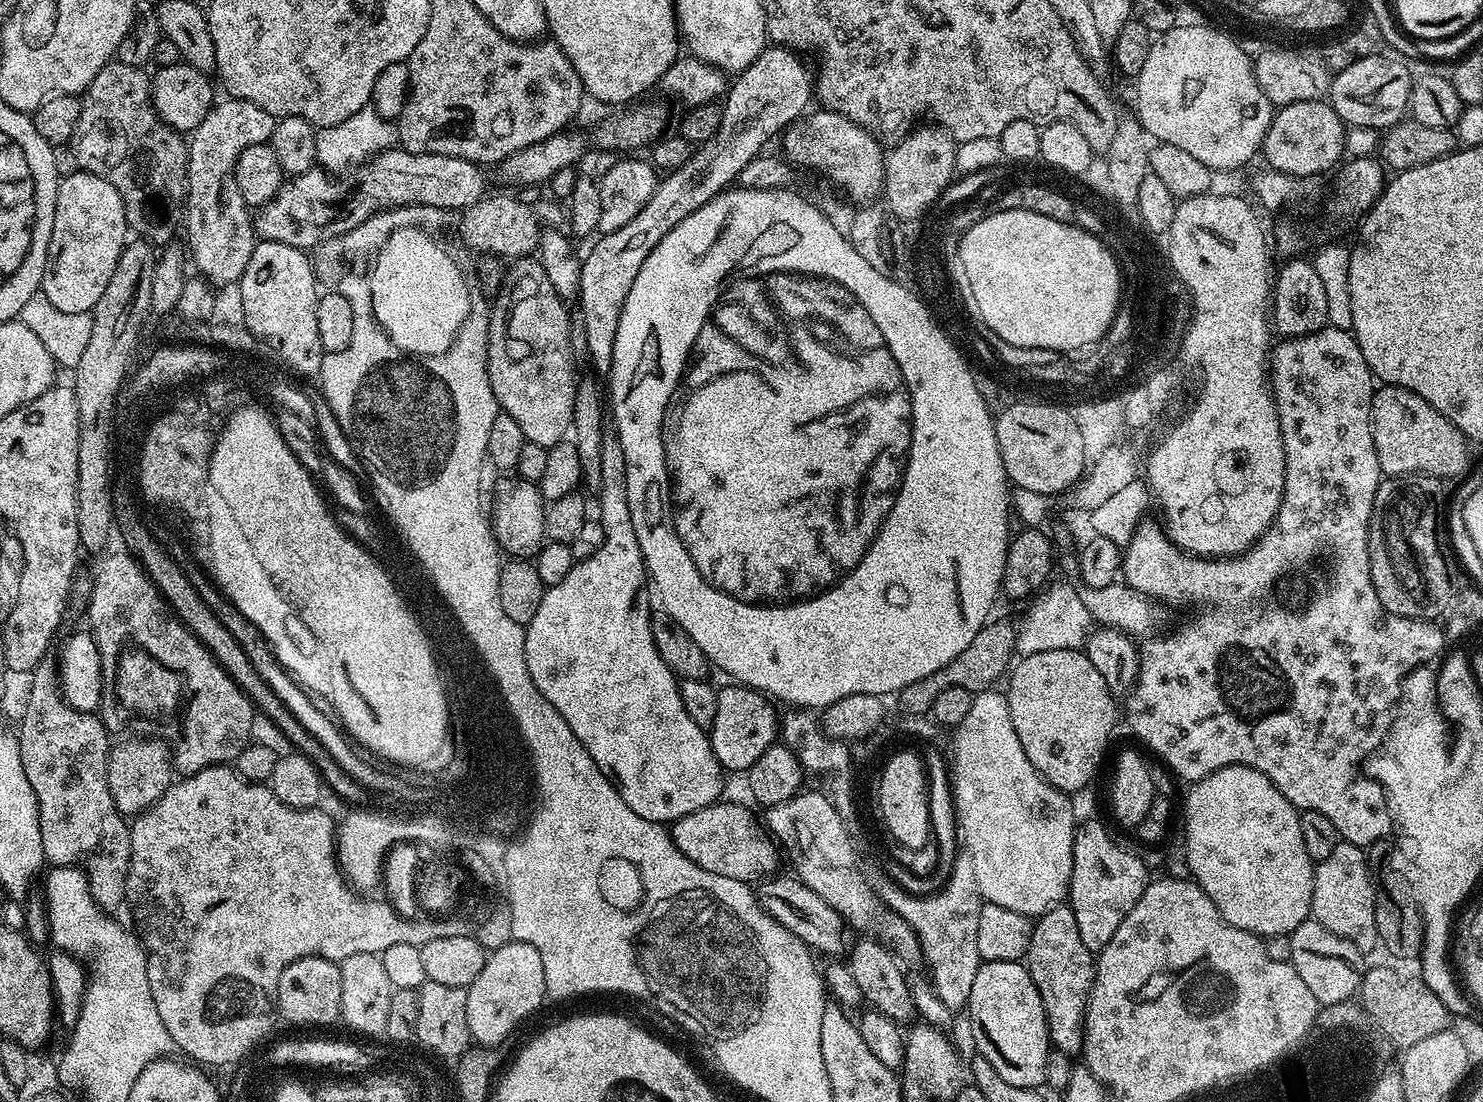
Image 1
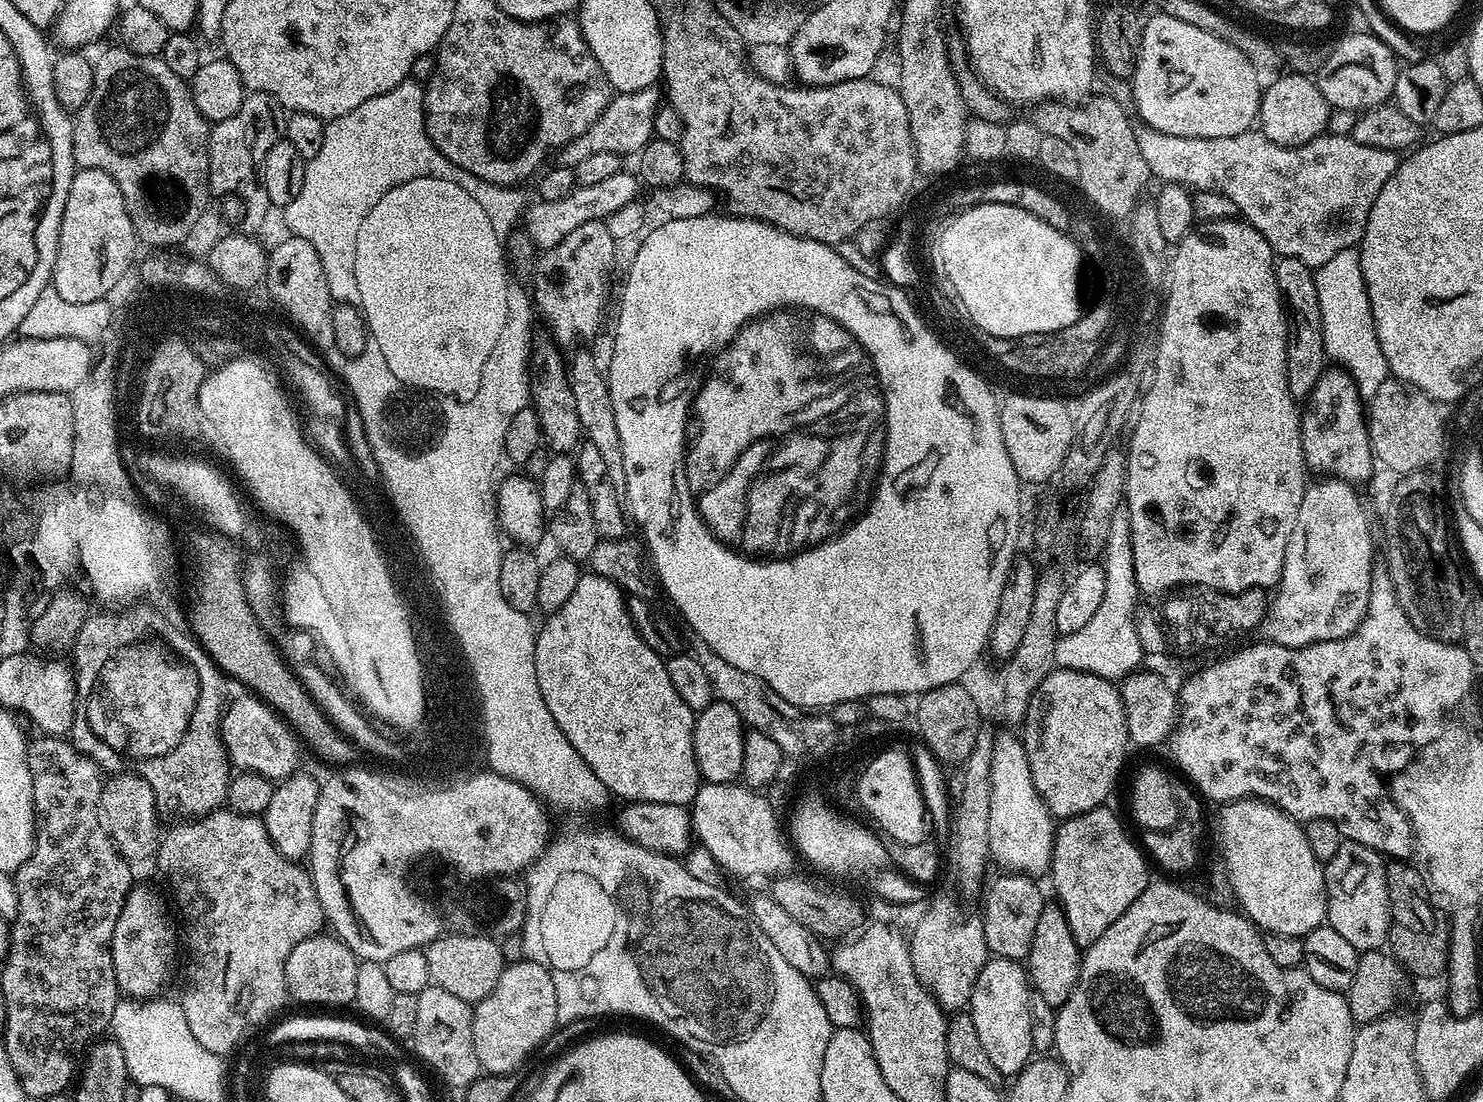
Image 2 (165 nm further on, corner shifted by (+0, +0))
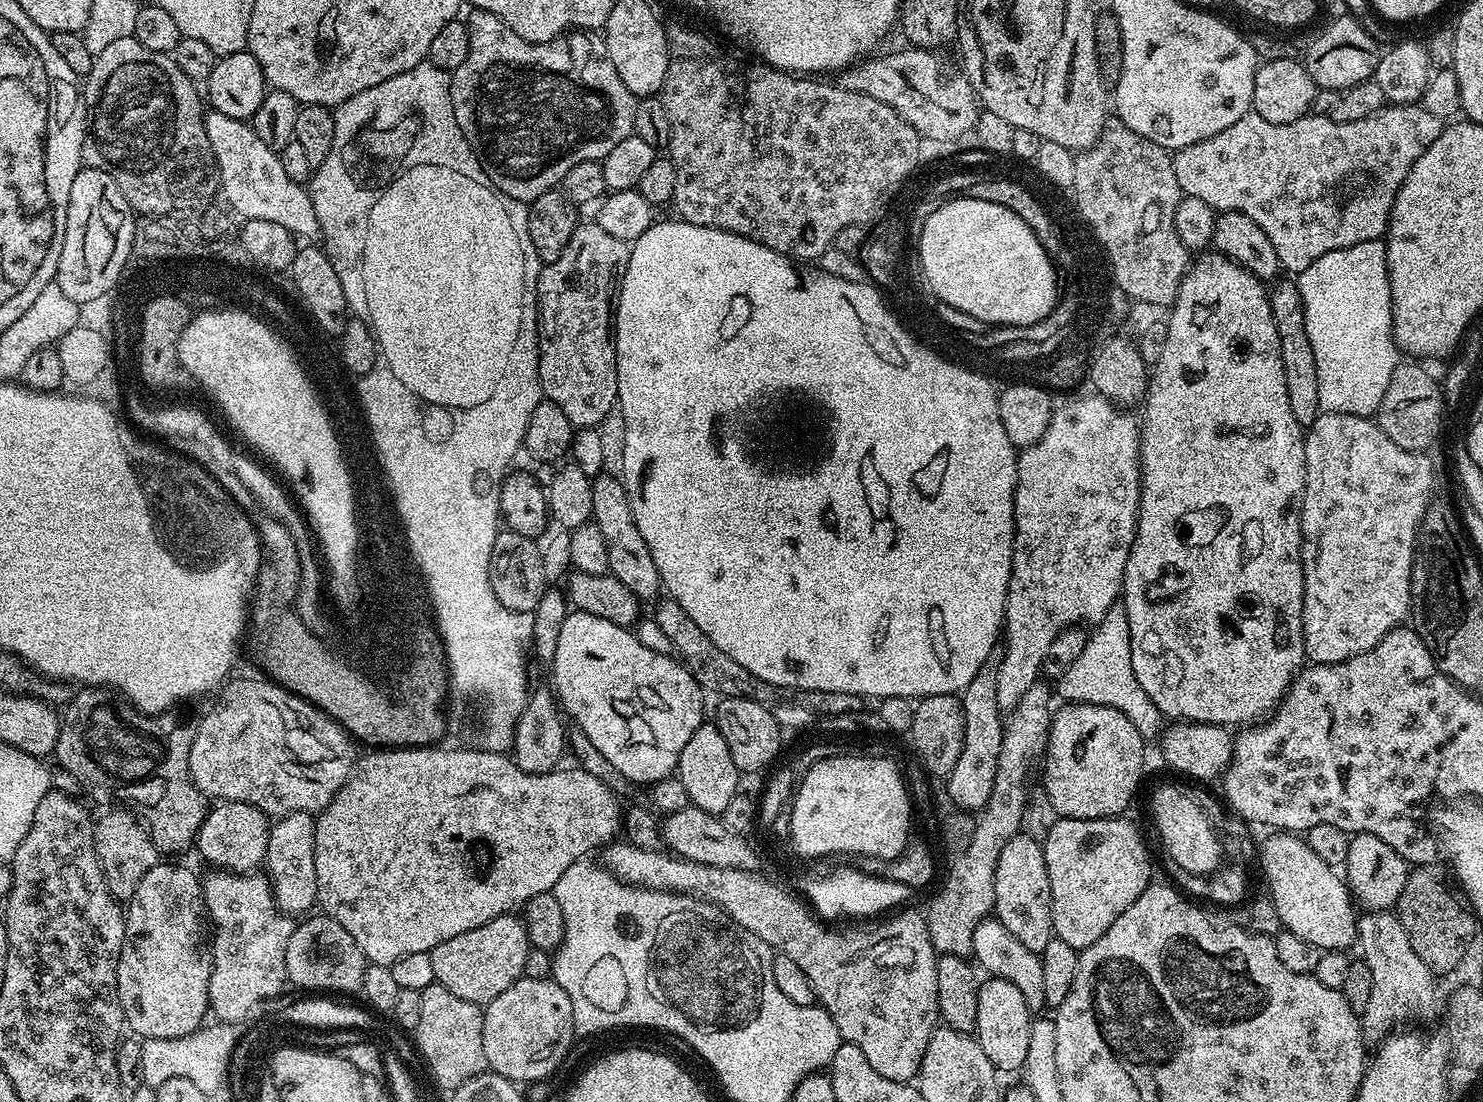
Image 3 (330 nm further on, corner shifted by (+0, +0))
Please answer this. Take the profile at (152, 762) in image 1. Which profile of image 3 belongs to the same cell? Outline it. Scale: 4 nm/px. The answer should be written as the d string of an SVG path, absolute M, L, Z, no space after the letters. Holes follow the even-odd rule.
M120 806L95 821L94 850L98 854L100 869L104 871L104 880L108 883L110 894L117 902L131 900L138 882L158 863L158 853L147 827L135 811Z

